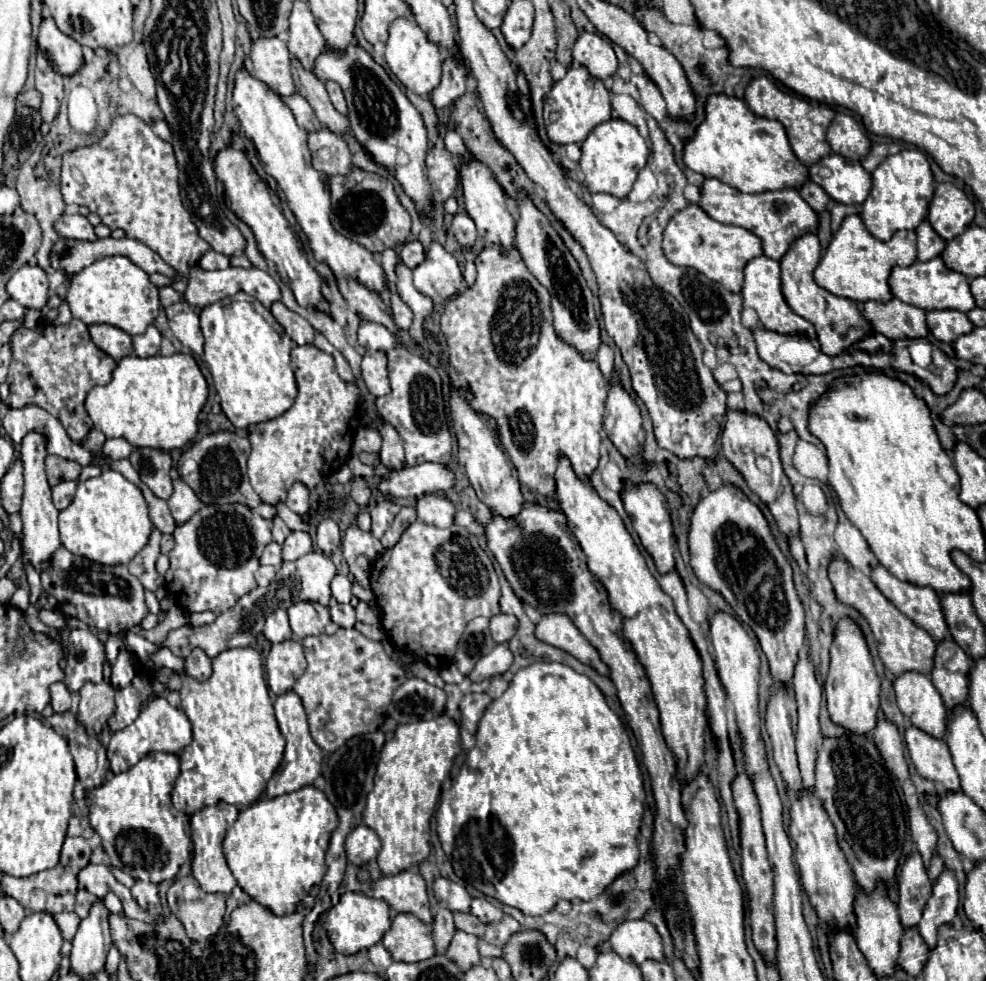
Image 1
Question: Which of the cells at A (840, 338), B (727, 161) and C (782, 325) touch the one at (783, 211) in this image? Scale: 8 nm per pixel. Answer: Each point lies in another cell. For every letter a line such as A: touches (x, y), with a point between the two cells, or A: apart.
A: touches (794, 241)
B: touches (747, 192)
C: touches (771, 257)

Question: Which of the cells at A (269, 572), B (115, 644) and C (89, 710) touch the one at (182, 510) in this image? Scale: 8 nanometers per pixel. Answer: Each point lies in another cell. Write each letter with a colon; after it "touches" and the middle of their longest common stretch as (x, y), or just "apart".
A: apart
B: apart
C: apart

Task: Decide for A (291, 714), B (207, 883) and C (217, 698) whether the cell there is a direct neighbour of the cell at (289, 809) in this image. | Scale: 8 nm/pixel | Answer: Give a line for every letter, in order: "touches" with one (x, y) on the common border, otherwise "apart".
A: touches (287, 793)
B: touches (222, 843)
C: touches (236, 805)

